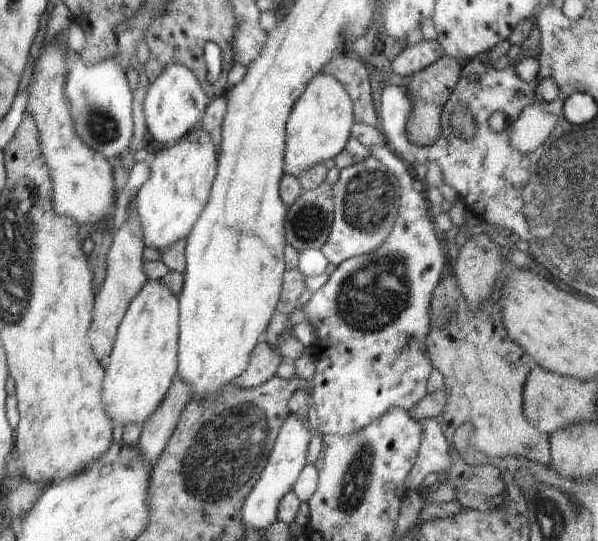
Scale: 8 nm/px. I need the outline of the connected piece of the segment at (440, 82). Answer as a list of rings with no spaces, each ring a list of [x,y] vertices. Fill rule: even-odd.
[[[444,54],[437,62],[431,63],[428,68],[412,74],[409,80],[405,80],[405,87],[409,90],[409,96],[413,102],[407,117],[409,142],[413,142],[417,146],[429,146],[429,144],[437,142],[437,138],[441,134],[441,112],[443,112],[445,102],[453,94],[459,78],[461,78],[463,63],[464,61]]]

